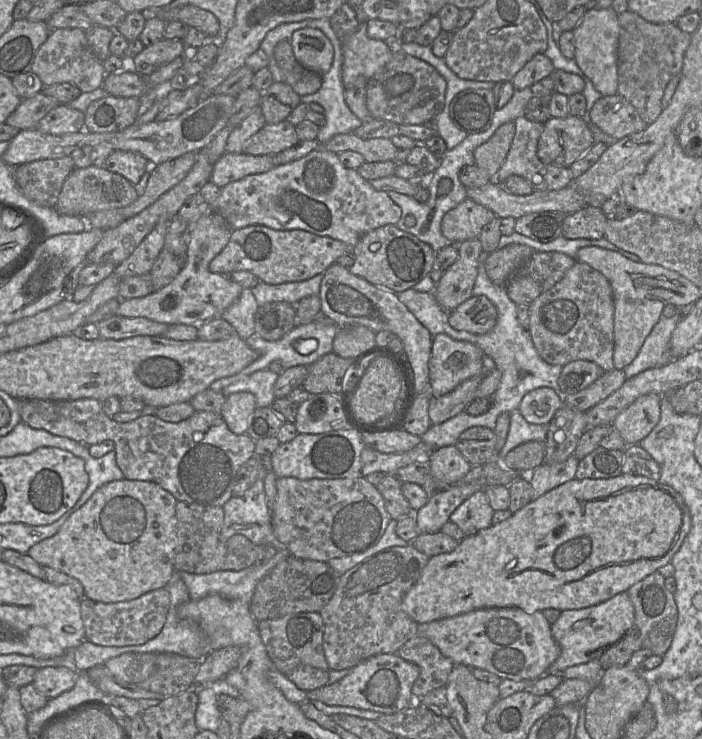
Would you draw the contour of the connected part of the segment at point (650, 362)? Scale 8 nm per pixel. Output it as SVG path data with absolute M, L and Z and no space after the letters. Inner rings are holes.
M678 314L671 318L661 315L657 324L646 337L636 358L624 368L626 379L630 379L645 370L664 366L671 361L671 337L680 320Z

